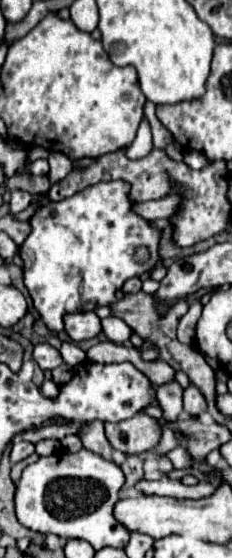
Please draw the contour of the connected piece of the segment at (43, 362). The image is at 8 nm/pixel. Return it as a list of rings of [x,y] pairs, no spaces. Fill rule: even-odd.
[[[40,343],[34,347],[34,353],[32,353],[34,361],[40,365],[40,369],[54,369],[58,365],[62,365],[62,357],[60,357],[60,351],[54,349],[52,345],[48,343]]]

